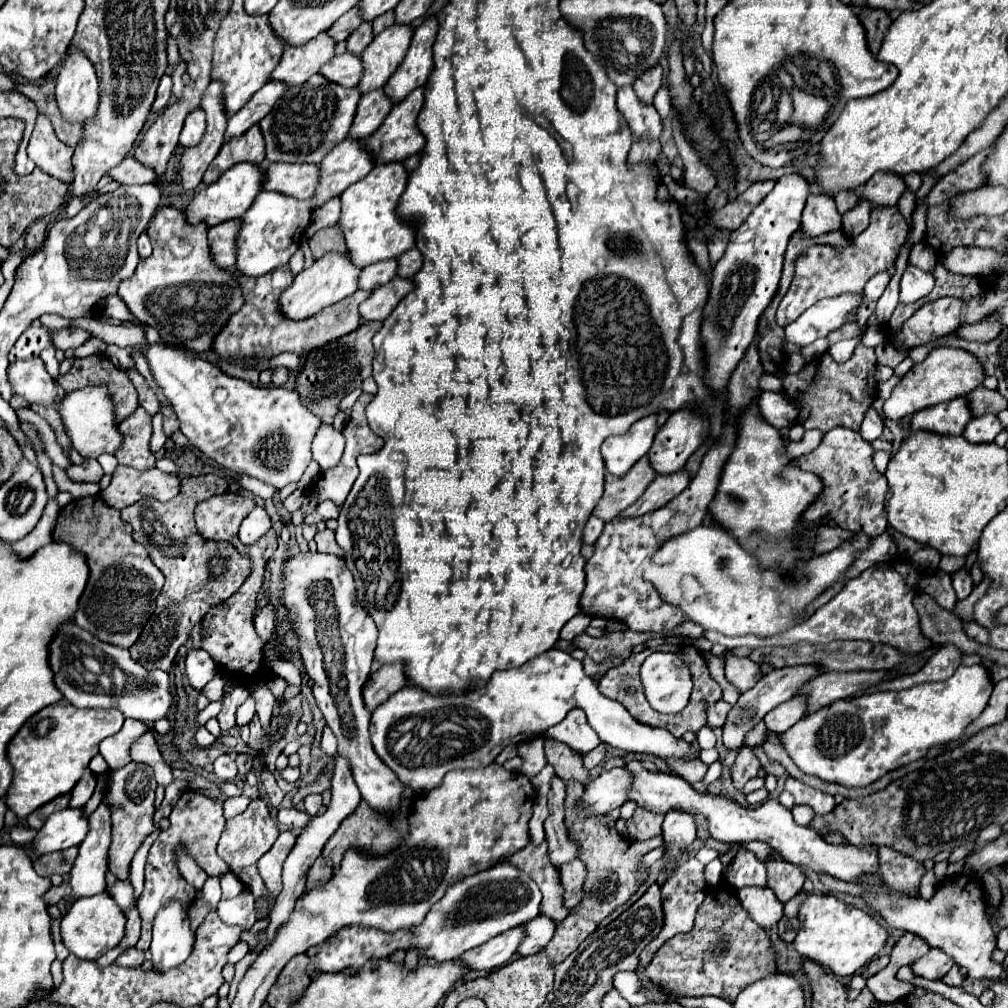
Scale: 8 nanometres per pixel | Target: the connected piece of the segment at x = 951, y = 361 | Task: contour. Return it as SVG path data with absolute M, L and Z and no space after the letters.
M943 346L931 350L931 354L921 362L915 364L911 372L907 372L901 382L893 388L889 400L883 404L883 418L885 420L901 420L903 416L915 414L919 410L937 406L941 402L949 402L959 396L967 396L971 390L975 390L983 382L983 368L981 364L961 348Z

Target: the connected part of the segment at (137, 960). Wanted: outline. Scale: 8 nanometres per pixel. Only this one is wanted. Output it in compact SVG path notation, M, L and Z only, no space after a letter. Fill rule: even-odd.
M127 948L121 952L121 956L117 958L117 966L129 966L129 968L139 968L145 962L145 954L139 952L137 948Z

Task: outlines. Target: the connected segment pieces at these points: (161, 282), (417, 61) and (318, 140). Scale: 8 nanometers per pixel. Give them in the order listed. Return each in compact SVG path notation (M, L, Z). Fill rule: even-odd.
M161 208L149 222L147 234L153 244L153 254L139 260L131 278L121 280L117 296L135 318L153 326L165 344L191 352L211 350L217 330L225 326L225 318L241 308L243 298L237 276L213 264L207 244L207 226L187 224L183 210Z
M431 16L427 18L413 34L409 50L399 64L399 68L393 72L385 86L385 96L393 102L399 104L405 100L415 88L421 88L431 72L433 66L433 42L437 34L437 20Z
M319 74L311 76L305 84L289 88L273 106L273 110L259 122L265 138L265 160L267 162L321 162L321 158L333 150L353 122L357 102L361 94L355 88L345 90L325 82Z

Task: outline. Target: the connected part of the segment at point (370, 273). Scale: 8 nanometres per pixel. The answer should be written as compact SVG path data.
M385 260L385 262L377 262L373 266L367 266L361 270L359 274L359 290L375 290L383 284L387 284L389 280L393 280L397 272L397 262L395 260Z

